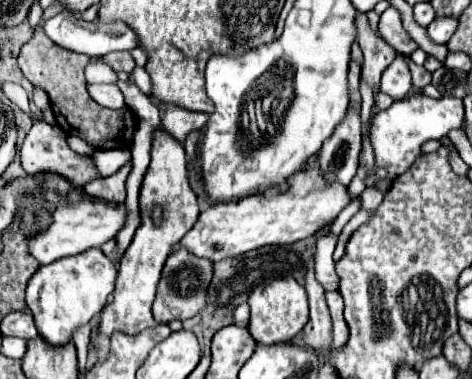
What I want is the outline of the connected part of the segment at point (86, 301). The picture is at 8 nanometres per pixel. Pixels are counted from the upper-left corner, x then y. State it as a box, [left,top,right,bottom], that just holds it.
[26,248,116,346]

